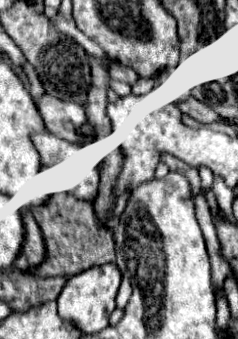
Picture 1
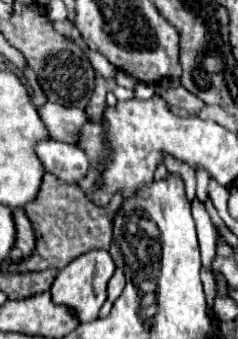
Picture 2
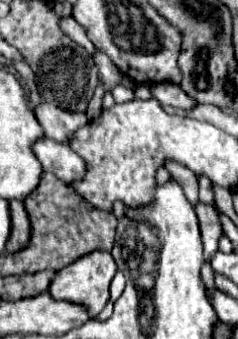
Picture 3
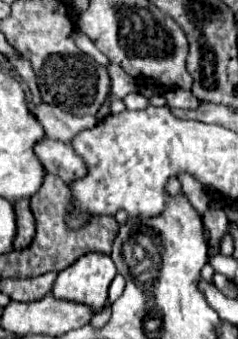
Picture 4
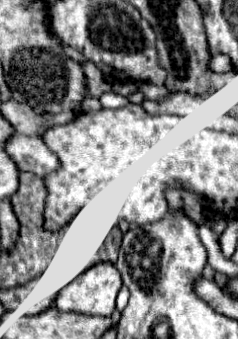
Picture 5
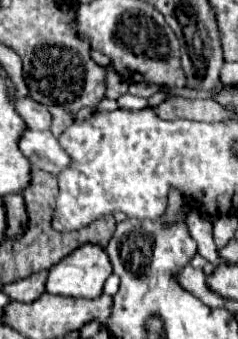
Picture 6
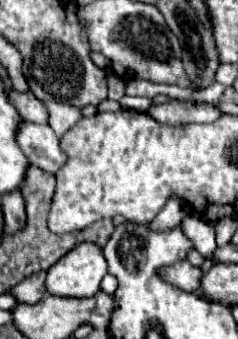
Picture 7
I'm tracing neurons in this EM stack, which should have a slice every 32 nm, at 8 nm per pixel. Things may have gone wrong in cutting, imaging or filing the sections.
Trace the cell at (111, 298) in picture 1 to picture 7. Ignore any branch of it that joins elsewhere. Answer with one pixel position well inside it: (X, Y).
(79, 273)

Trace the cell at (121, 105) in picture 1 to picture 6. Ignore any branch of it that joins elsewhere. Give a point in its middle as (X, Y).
(120, 161)

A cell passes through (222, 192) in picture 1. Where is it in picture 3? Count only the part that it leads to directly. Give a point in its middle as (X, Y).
(224, 197)

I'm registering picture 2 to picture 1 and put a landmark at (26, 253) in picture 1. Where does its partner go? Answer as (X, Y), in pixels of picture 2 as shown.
(21, 250)

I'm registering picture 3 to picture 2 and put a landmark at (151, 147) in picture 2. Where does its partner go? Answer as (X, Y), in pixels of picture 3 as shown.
(148, 146)

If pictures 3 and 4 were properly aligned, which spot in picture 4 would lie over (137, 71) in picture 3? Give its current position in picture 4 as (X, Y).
(148, 75)

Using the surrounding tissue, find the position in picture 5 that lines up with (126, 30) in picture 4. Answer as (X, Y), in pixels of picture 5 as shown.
(94, 23)

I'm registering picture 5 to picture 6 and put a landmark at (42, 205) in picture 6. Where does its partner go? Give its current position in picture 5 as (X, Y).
(30, 208)

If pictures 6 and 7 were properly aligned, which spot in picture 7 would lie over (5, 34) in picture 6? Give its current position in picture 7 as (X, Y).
(7, 31)

